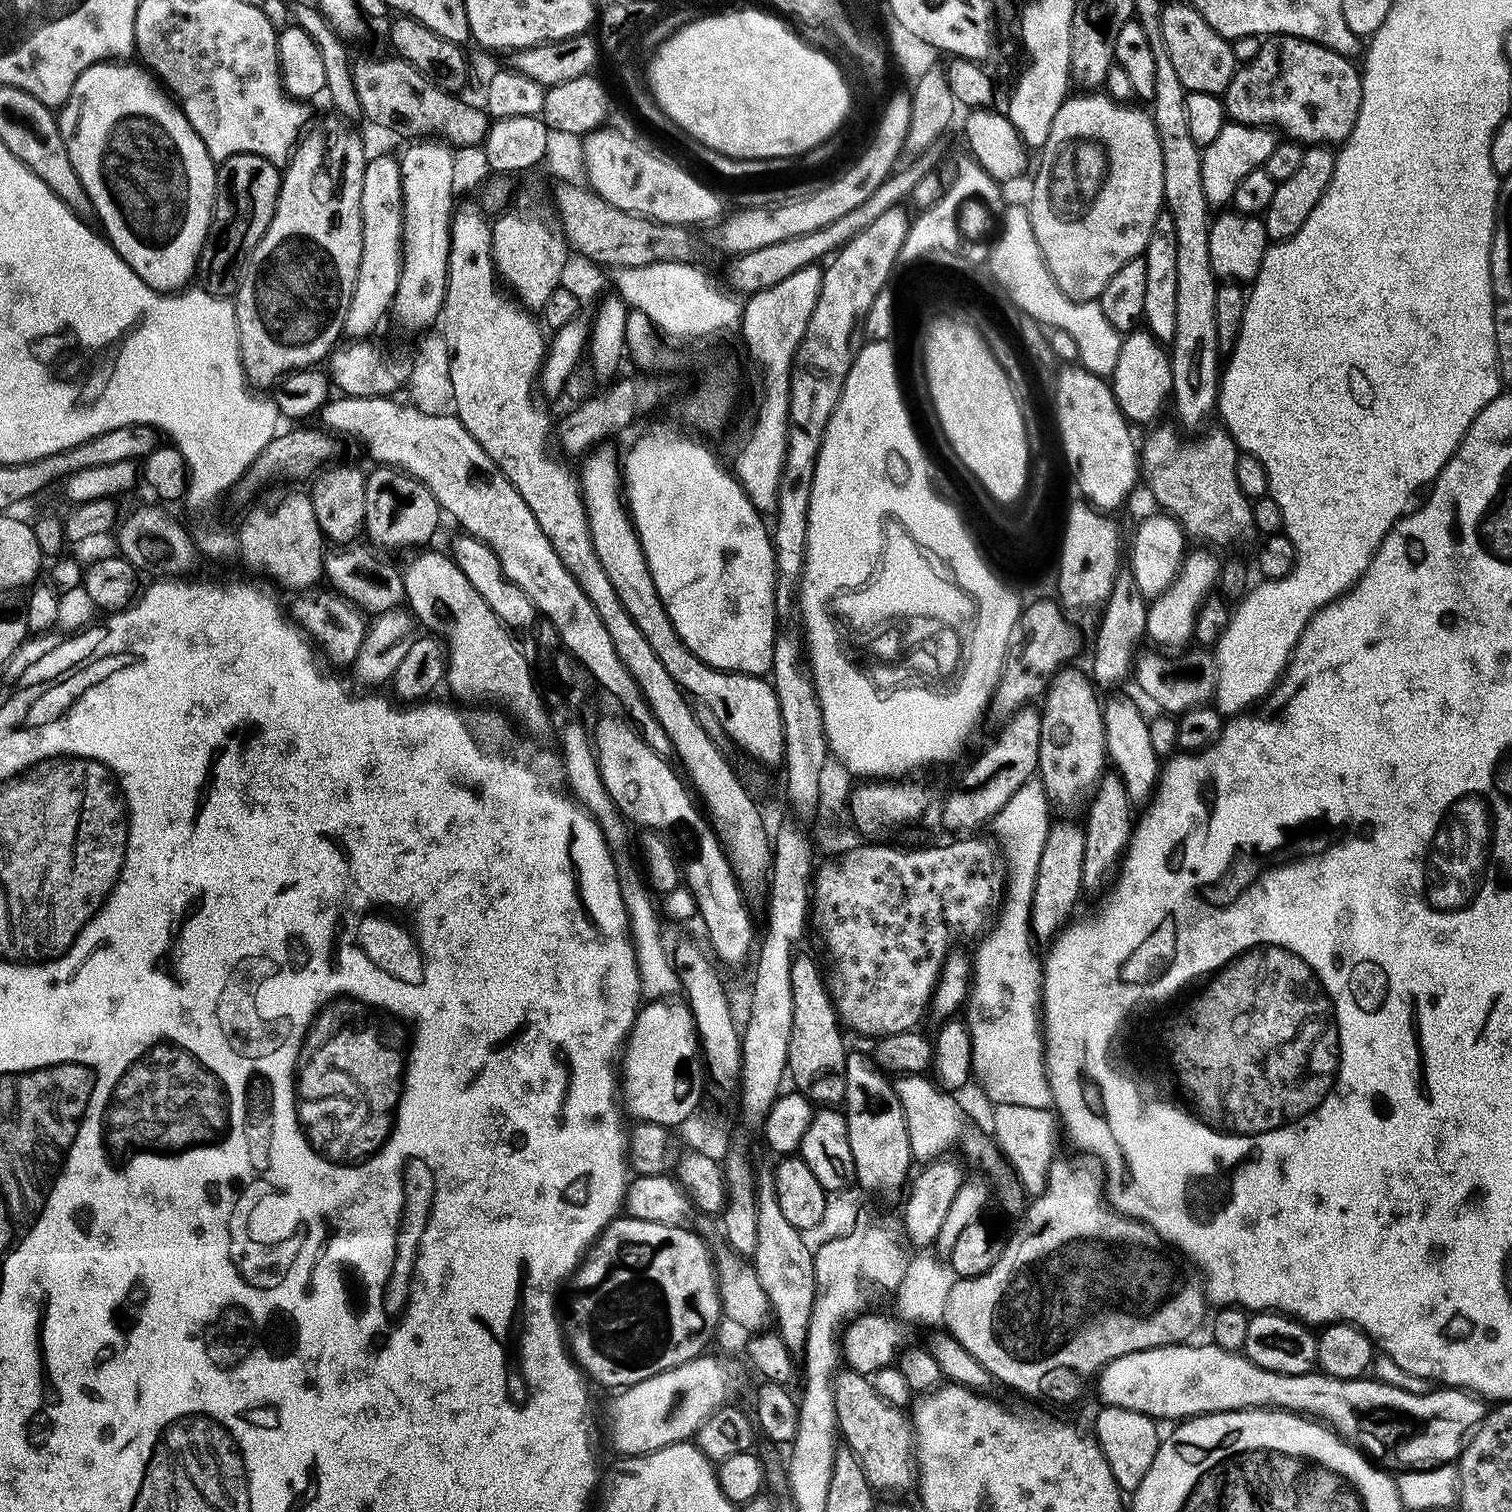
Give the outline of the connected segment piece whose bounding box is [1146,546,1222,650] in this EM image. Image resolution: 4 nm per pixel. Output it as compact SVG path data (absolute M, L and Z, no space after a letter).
M1196 546L1189 551L1181 562L1180 572L1174 578L1168 589L1148 605L1146 614L1146 636L1153 640L1155 647L1160 650L1168 648L1183 649L1187 640L1193 639L1196 631L1196 615L1207 596L1213 595L1220 579L1222 560L1219 560L1208 546Z

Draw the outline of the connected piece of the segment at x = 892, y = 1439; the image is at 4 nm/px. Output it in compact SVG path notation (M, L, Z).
M845 1367L837 1371L834 1381L836 1390L836 1426L843 1443L856 1455L862 1470L866 1474L866 1482L877 1493L904 1492L915 1485L918 1480L918 1469L914 1459L914 1433L909 1413L903 1408L896 1408L889 1400L878 1394L875 1383L869 1377L853 1368Z

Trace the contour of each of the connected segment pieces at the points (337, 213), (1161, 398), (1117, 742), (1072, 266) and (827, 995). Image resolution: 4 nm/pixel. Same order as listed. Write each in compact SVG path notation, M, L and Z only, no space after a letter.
M339 115L324 116L320 121L313 123L296 141L292 155L288 157L286 167L280 177L280 189L278 200L274 206L274 218L270 218L270 226L266 234L254 245L248 260L244 264L244 273L240 275L240 286L234 293L236 305L236 325L238 326L238 338L240 339L240 357L244 374L248 378L249 385L257 389L271 389L287 372L296 372L299 368L310 368L319 365L337 347L339 336L345 335L344 319L350 306L350 298L354 294L354 286L358 278L358 262L362 262L362 174L364 173L364 148L361 133L356 133L347 119Z
M1147 330L1127 333L1120 342L1118 362L1114 362L1110 387L1125 420L1133 425L1155 425L1163 417L1160 415L1163 414L1164 407L1169 407L1172 394L1172 362L1169 349Z
M1112 696L1109 700L1105 699L1102 707L1104 709L1107 759L1110 761L1111 767L1112 764L1116 767L1113 769L1122 778L1133 805L1147 805L1155 793L1162 767L1162 760L1156 757L1152 728L1144 721L1139 706L1124 696Z
M1088 90L1085 96L1069 95L1062 102L1058 114L1054 114L1054 122L1050 126L1050 138L1046 138L1044 147L1039 149L1040 165L1036 168L1036 177L1032 180L1032 201L1027 201L1026 207L1030 214L1030 226L1034 226L1034 238L1038 238L1038 250L1042 250L1042 258L1050 270L1056 285L1071 300L1099 301L1102 290L1106 290L1106 282L1126 266L1135 256L1144 255L1146 242L1150 242L1150 234L1154 230L1154 222L1164 208L1164 187L1162 186L1162 146L1158 142L1158 130L1147 111L1131 108L1128 102L1112 99L1100 90Z
M793 955L790 966L790 985L793 991L793 1032L790 1034L787 1075L792 1076L791 1087L816 1106L836 1106L843 1101L846 1090L846 1058L849 1049L844 1048L844 1036L840 1033L842 1021L832 999L829 981L824 981L820 964L812 956Z

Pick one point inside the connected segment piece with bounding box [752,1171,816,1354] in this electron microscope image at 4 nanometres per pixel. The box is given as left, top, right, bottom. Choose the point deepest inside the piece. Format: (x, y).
(785, 1266)

